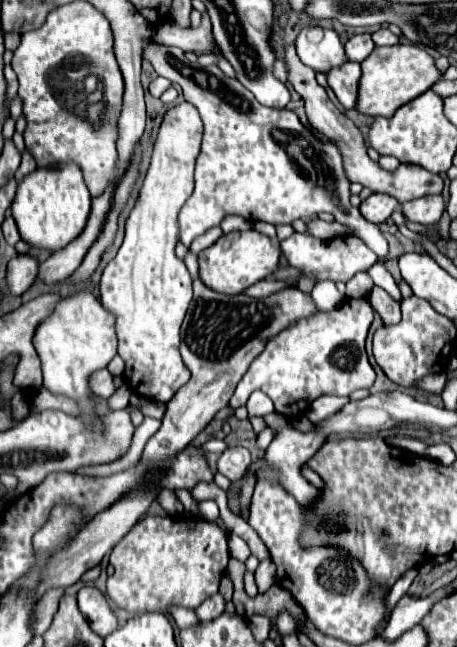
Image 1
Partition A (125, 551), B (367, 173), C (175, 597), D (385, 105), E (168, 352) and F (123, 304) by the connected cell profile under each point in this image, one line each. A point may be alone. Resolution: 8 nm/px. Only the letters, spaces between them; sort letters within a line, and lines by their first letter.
A C
B
D
E F

